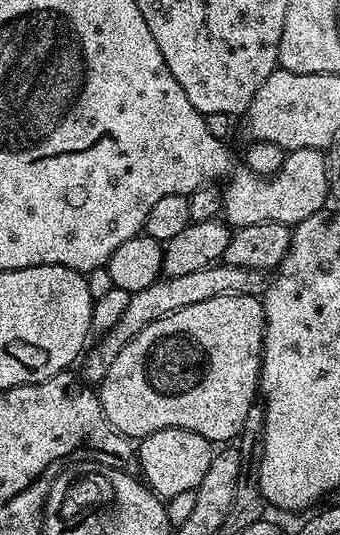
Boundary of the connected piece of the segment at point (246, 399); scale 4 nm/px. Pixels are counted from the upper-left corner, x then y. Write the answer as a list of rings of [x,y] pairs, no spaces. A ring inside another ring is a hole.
[[[220,296],[219,298],[207,298],[207,302],[195,302],[195,306],[183,306],[183,310],[175,310],[175,314],[167,314],[167,318],[159,318],[159,322],[151,322],[123,350],[115,357],[115,362],[107,370],[99,385],[99,395],[103,414],[107,422],[117,432],[130,438],[144,438],[155,434],[155,430],[167,430],[168,428],[186,428],[195,434],[203,434],[211,442],[233,442],[240,437],[243,421],[247,418],[247,410],[258,399],[259,385],[261,382],[261,349],[263,348],[263,334],[265,333],[265,306],[256,296]]]

